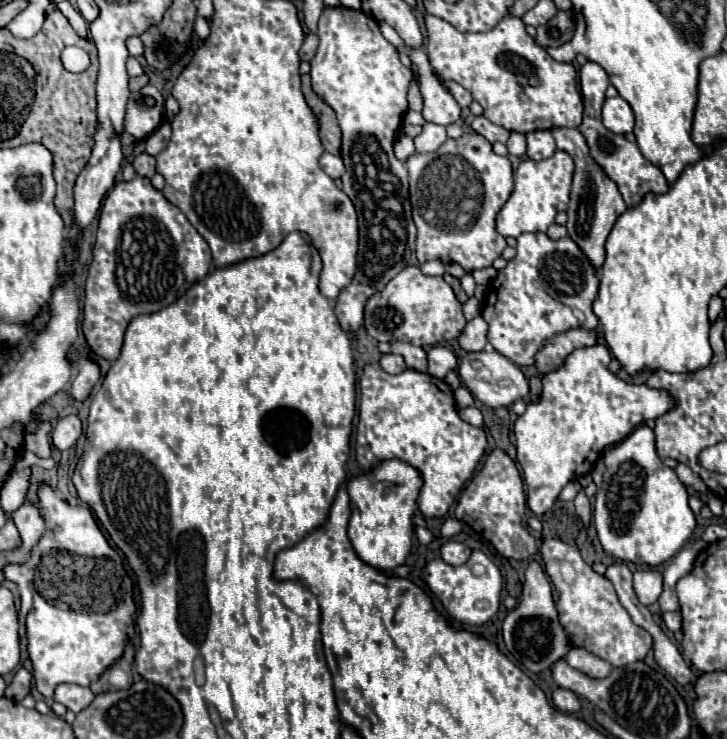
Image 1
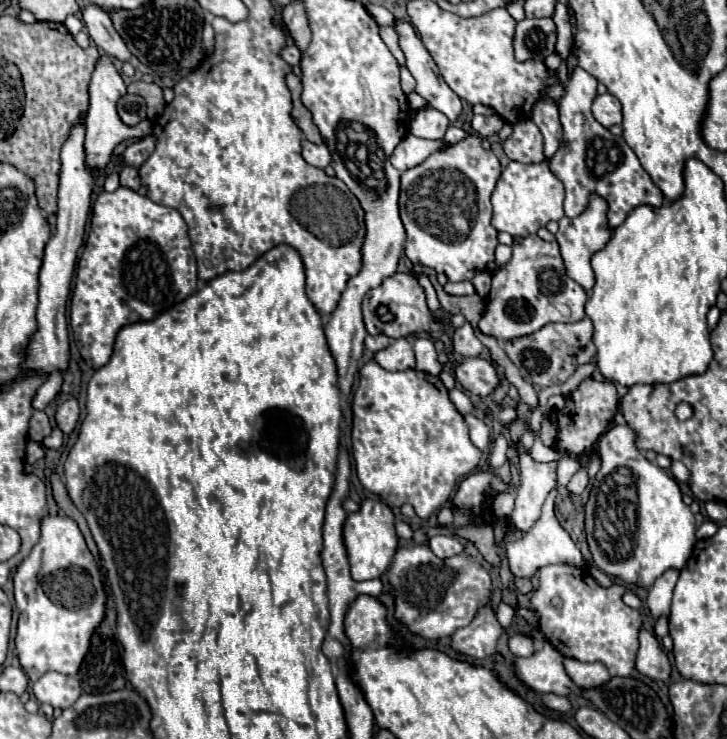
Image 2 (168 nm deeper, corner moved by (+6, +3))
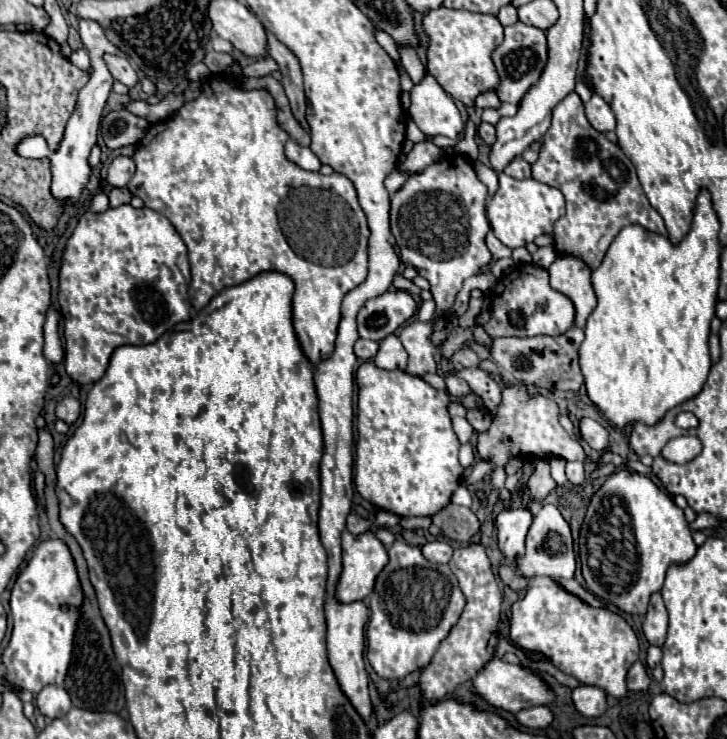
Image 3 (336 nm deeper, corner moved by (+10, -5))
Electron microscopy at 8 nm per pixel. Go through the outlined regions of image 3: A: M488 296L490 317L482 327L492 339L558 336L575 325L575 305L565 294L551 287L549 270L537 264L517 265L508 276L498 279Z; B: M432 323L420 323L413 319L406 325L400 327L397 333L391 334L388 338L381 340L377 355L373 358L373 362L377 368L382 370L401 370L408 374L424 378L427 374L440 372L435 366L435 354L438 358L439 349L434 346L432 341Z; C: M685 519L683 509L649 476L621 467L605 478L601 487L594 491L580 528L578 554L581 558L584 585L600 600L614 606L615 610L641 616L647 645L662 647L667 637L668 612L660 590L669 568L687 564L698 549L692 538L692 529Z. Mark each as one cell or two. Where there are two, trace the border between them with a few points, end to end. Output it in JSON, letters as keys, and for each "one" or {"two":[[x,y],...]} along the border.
{"A":"one","B":{"two":[[397,333],[398,339],[407,354],[406,370]]},"C":{"two":[[659,591],[656,591],[649,598],[643,617]]}}

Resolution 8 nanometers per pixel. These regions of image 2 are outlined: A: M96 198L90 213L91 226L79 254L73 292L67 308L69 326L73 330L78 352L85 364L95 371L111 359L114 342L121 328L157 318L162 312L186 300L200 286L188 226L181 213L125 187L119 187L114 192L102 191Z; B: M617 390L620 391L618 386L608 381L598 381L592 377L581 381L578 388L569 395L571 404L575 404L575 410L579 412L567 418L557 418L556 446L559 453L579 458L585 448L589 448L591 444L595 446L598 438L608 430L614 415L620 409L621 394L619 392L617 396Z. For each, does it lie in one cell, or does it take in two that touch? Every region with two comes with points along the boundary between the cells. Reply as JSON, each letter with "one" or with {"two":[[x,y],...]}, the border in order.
{"A":"one","B":"one"}

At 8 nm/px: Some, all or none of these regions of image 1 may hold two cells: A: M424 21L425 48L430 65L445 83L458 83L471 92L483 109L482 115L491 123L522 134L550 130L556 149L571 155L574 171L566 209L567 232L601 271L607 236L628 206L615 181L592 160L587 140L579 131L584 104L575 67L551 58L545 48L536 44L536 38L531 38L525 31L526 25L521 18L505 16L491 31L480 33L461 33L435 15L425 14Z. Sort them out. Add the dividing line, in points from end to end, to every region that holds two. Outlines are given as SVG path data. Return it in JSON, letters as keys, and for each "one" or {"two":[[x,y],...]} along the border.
{"A":{"two":[[578,128],[559,126],[550,130]]}}

